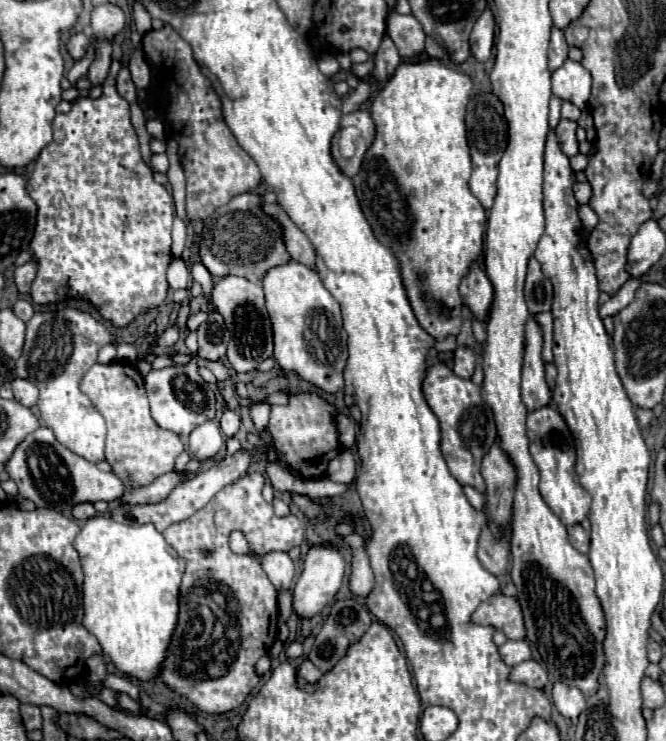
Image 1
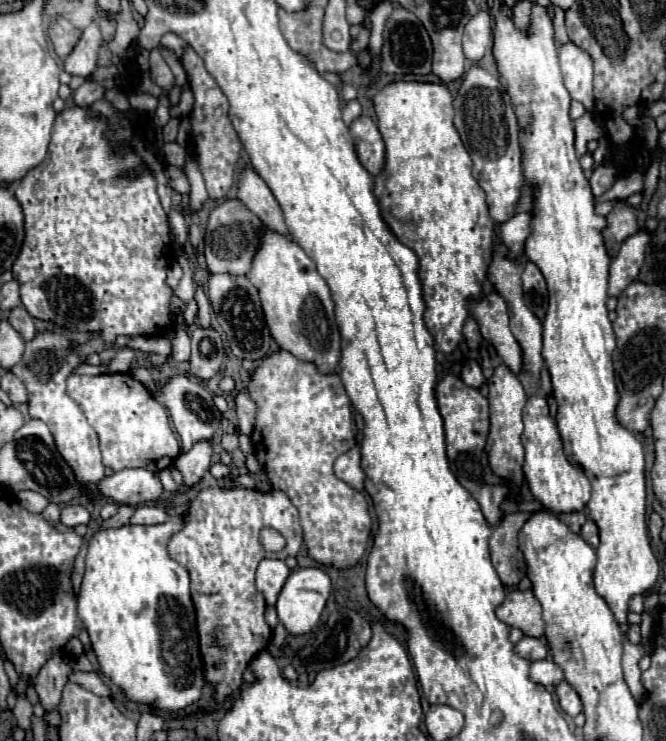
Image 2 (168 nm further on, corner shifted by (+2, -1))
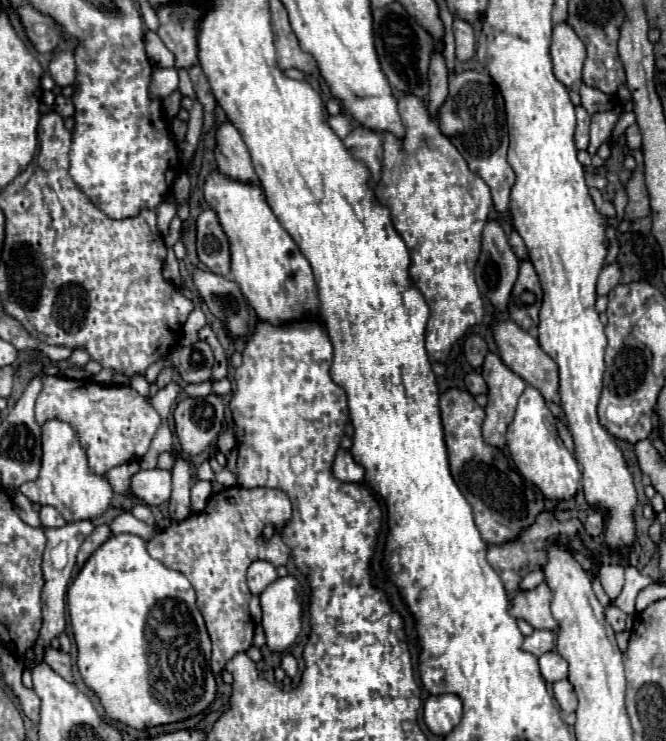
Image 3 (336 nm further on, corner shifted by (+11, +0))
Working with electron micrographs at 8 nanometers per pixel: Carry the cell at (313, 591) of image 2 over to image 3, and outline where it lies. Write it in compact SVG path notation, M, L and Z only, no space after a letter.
M284 576L272 582L260 594L262 626L270 650L292 646L302 630L302 586L294 576Z

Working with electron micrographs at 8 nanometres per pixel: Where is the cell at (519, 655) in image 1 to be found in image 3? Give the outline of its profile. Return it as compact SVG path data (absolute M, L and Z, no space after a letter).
M534 630L528 638L524 638L522 650L534 656L542 656L554 648L554 632L550 630Z

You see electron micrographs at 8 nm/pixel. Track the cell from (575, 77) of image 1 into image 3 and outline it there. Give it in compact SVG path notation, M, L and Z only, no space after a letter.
M568 24L554 26L552 32L550 56L554 64L554 76L558 82L562 82L566 88L572 88L582 80L582 64L586 58L586 48L568 28Z

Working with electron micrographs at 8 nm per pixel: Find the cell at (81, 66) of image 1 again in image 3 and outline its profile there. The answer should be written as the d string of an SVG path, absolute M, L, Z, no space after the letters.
M56 52L50 62L50 74L58 86L70 86L76 80L74 52Z

